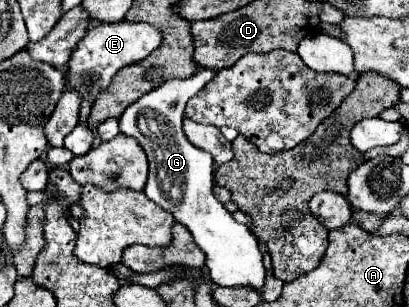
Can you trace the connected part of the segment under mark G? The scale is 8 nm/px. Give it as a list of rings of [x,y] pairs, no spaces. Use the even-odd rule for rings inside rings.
[[[199,68],[195,76],[183,80],[173,78],[149,90],[125,108],[125,112],[119,116],[119,130],[127,136],[133,136],[149,158],[149,178],[143,190],[145,196],[173,214],[173,218],[193,234],[197,246],[207,256],[205,266],[211,280],[219,286],[249,286],[261,290],[265,284],[265,268],[261,250],[257,246],[259,242],[249,228],[235,222],[235,218],[213,196],[211,188],[215,180],[211,154],[195,148],[185,138],[181,128],[185,104],[213,78],[213,74],[213,70]]]

